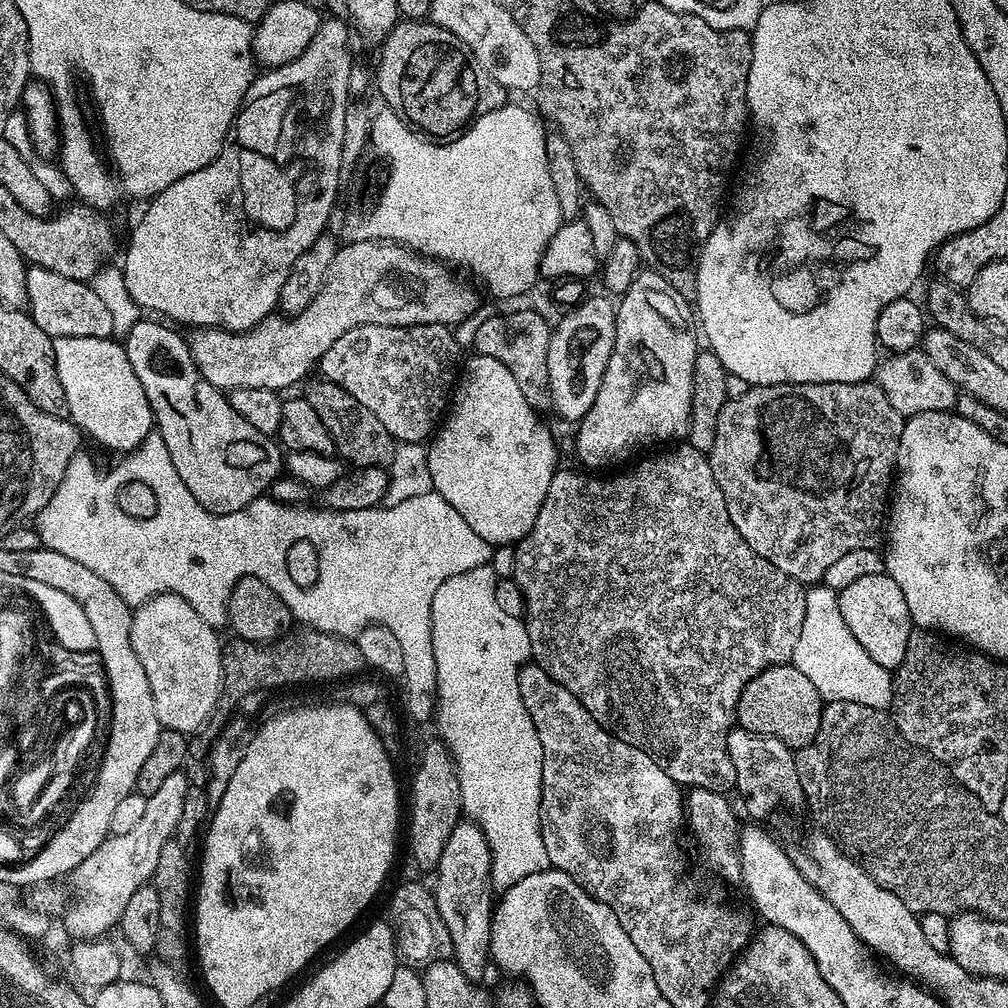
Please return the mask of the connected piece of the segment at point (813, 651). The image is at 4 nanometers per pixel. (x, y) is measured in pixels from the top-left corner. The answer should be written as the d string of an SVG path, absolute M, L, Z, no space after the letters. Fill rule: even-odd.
M812 586L805 591L806 618L802 618L802 634L798 634L798 646L794 646L794 654L790 663L798 670L809 674L816 672L840 672L848 668L848 676L840 680L840 684L832 684L826 688L828 700L849 700L862 702L871 708L884 708L886 693L890 688L889 669L878 666L866 650L850 634L850 626L842 619L842 612L838 610L838 592L835 588Z

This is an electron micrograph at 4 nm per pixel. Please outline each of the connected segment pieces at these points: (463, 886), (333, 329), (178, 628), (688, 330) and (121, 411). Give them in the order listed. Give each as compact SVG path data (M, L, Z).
M464 818L454 826L450 839L442 849L442 858L438 858L434 876L436 876L434 895L438 914L442 914L446 930L450 930L451 959L456 961L458 970L462 970L466 978L477 982L483 981L484 967L489 967L490 964L488 951L492 933L494 889L490 846L477 824Z
M352 240L348 244L341 243L330 261L330 270L326 270L326 278L322 282L322 290L297 316L285 318L273 314L258 322L245 332L227 332L221 328L197 328L187 337L188 349L194 358L194 366L210 382L210 386L221 390L233 388L265 388L280 392L284 388L292 388L308 371L315 369L320 363L322 354L346 334L346 330L354 330L359 324L374 326L414 326L415 324L442 324L455 326L466 318L477 315L476 307L480 304L480 296L464 280L455 276L449 265L431 257L412 251L402 244L393 244L391 240Z
M169 592L147 600L133 611L130 642L150 681L154 714L158 714L161 729L191 734L210 718L222 691L222 643L216 637L216 630L198 618L186 598Z
M644 270L619 297L615 310L614 350L610 354L610 362L606 362L606 374L594 398L594 406L590 406L590 410L586 410L584 417L579 420L577 428L580 429L576 432L576 456L588 470L615 469L620 466L615 464L628 459L631 461L637 454L648 450L643 448L648 448L651 444L664 446L667 445L664 444L667 440L672 440L675 436L684 438L688 435L694 358L698 351L698 324L694 319L693 305L684 300L682 294L670 286L670 282L660 279L657 272Z
M55 337L54 358L58 366L58 378L66 394L67 419L76 425L96 444L112 452L135 452L138 445L154 430L154 421L146 390L130 366L123 343L112 338L62 338Z

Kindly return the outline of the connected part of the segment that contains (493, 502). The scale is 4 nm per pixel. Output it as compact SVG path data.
M479 354L463 361L458 372L458 383L450 397L450 407L431 437L428 465L432 479L431 491L436 492L474 529L474 534L486 538L493 546L515 546L534 526L538 510L550 490L552 476L558 467L556 440L543 424L541 413L535 412L526 402L518 382L498 358Z

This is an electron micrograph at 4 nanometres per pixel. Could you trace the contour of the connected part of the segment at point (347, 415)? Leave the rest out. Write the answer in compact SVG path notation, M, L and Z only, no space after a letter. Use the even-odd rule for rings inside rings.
M316 378L309 386L308 392L306 391L306 399L310 406L314 406L318 418L322 418L326 430L330 430L330 438L334 438L336 456L344 459L348 466L384 468L391 465L398 442L390 434L390 430L386 430L386 426L382 426L382 422L378 422L378 418L374 418L374 414L370 414L370 410L366 410L366 406L362 406L358 398L354 398L354 394L342 390L342 386L334 382Z

